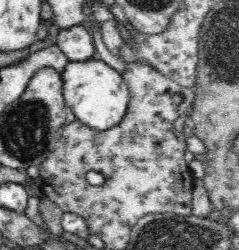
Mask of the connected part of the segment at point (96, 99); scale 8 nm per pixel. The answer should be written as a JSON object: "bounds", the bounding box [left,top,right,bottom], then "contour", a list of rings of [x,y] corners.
{"bounds":[62,60,129,131],"contour":[[[103,60],[68,62],[62,71],[63,97],[74,119],[96,130],[104,131],[117,126],[129,107],[129,87],[120,71],[108,66]]]}

